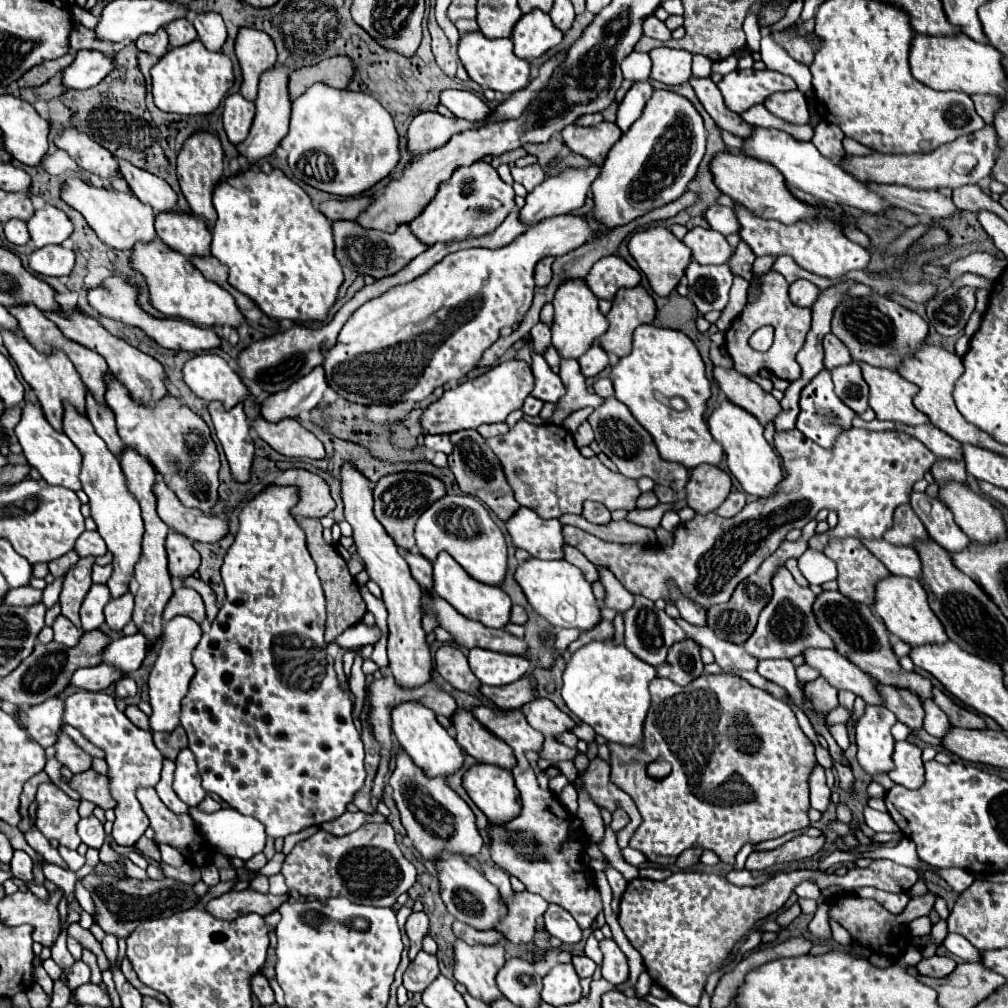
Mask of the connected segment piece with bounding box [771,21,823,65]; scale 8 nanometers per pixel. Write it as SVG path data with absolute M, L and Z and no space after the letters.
M797 21L785 29L779 29L779 31L771 31L771 39L775 39L775 43L779 43L793 59L797 59L805 65L811 65L815 51L823 45L823 39L817 37L815 31L799 35L799 31L797 31L799 25L801 25L801 21Z

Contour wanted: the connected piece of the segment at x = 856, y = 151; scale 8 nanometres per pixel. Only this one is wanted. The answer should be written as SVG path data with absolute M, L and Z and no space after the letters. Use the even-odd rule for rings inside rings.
M849 137L843 139L843 149L845 149L847 153L851 153L851 155L859 155L859 157L869 155L869 153L875 153L871 147L867 147L867 145L859 143L859 141L853 141L853 139L849 139Z

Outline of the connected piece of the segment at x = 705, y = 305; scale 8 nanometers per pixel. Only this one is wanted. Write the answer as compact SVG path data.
M691 261L685 275L689 279L689 299L697 305L701 315L713 309L723 309L727 305L733 279L727 263L701 265L697 261Z

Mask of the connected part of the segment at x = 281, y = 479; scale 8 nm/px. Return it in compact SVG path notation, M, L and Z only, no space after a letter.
M287 469L273 483L277 485L297 485L301 497L293 509L295 517L325 517L335 509L335 501L329 491L329 483L307 469Z

